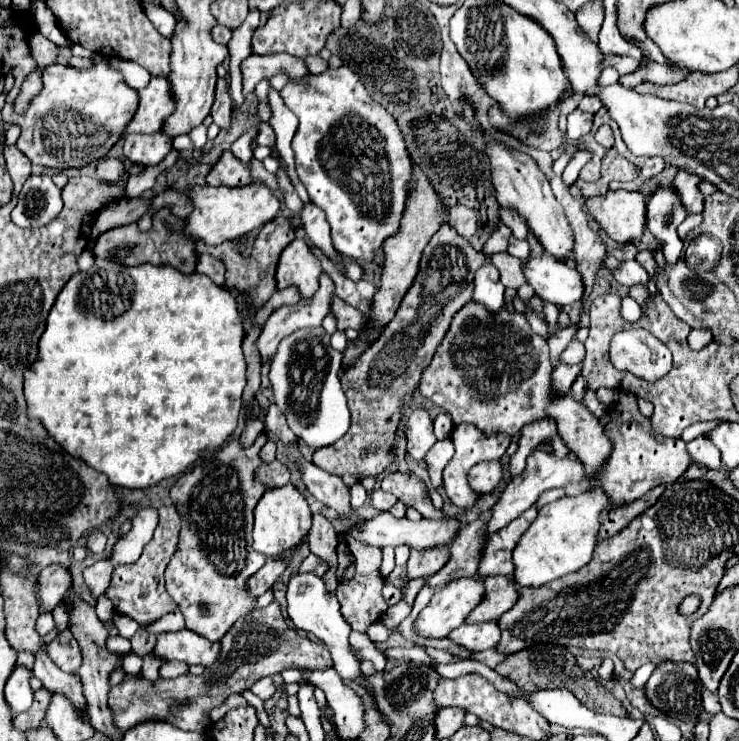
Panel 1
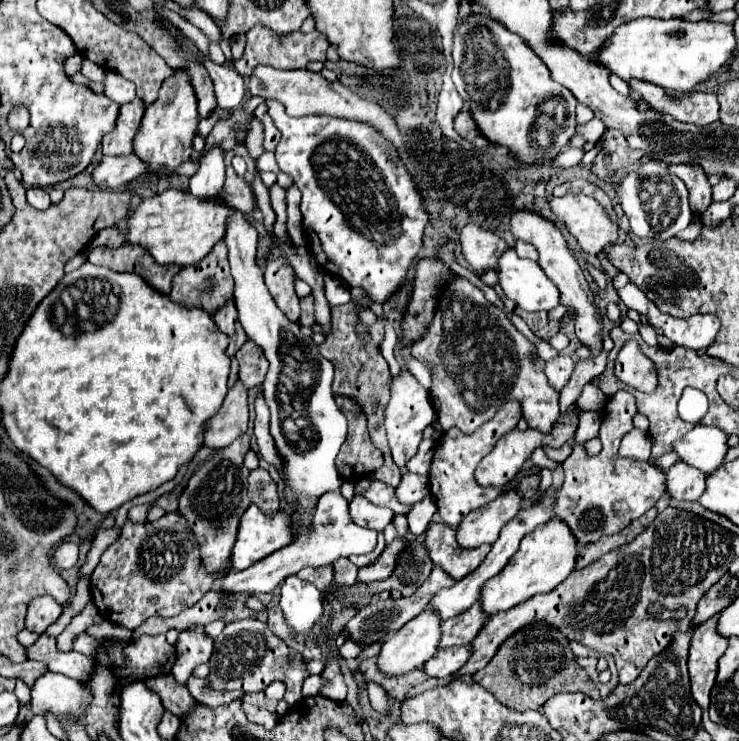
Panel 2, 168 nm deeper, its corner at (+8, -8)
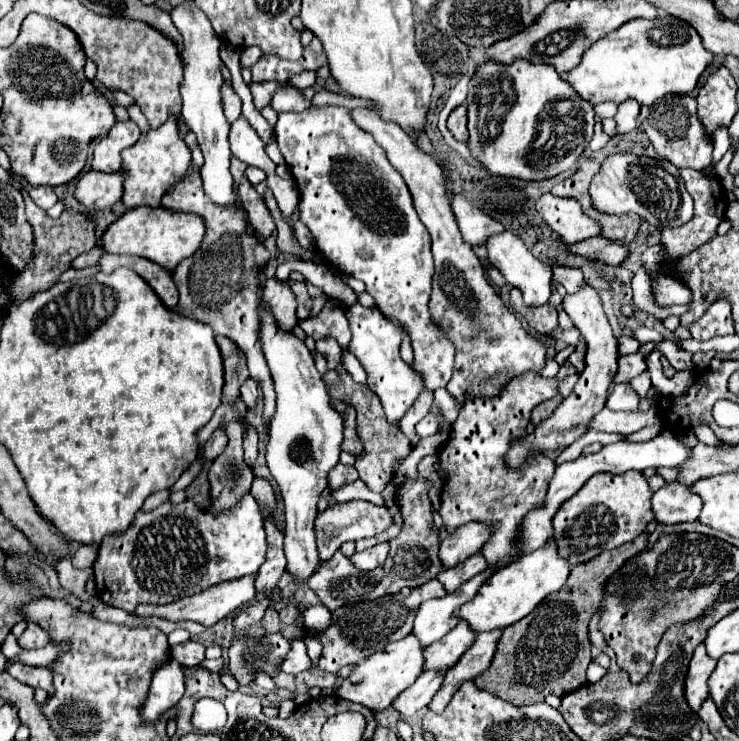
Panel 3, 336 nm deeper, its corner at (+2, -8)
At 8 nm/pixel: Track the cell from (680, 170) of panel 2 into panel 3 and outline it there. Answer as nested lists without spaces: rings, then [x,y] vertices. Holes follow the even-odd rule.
[[[665,95],[653,105],[643,105],[637,117],[637,125],[647,133],[655,151],[669,159],[675,167],[705,169],[711,165],[713,145],[709,139],[705,139],[705,131],[701,131],[701,123],[697,119],[697,103],[691,95]]]

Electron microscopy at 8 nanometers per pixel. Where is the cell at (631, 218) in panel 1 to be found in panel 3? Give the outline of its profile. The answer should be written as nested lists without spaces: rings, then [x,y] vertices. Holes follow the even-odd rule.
[[[545,193],[537,199],[535,209],[543,217],[543,221],[559,235],[563,243],[579,243],[581,239],[599,235],[597,223],[593,223],[593,219],[583,215],[575,199]]]

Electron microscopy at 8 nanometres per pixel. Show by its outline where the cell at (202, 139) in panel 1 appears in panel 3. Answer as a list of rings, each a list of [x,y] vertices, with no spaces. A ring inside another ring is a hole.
[[[227,83],[223,85],[223,107],[225,107],[225,117],[229,119],[229,123],[239,119],[239,115],[241,115],[241,99],[237,97],[237,93],[233,93],[233,89]]]

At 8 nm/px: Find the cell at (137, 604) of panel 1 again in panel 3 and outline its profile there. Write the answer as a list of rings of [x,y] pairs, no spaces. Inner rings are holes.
[[[243,495],[243,499],[233,509],[219,515],[213,515],[203,507],[197,507],[193,499],[187,499],[179,505],[165,501],[153,511],[139,511],[125,535],[109,535],[103,541],[99,557],[93,565],[97,597],[107,605],[125,611],[133,611],[139,603],[173,603],[181,597],[193,595],[221,581],[255,575],[259,567],[265,563],[265,551],[265,529],[253,495]]]

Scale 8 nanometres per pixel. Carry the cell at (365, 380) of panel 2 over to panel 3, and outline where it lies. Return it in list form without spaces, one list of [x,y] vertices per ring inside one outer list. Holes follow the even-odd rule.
[[[341,365],[335,371],[327,371],[323,375],[323,381],[327,385],[331,399],[339,399],[339,401],[355,407],[355,411],[357,411],[357,435],[363,443],[363,453],[357,455],[355,467],[359,471],[361,481],[371,491],[381,493],[393,477],[393,463],[411,453],[411,441],[385,419],[385,413],[383,413],[383,407],[381,407],[381,401],[377,399],[377,395],[373,395],[373,391],[369,391],[367,385],[355,383],[351,379],[351,375]]]

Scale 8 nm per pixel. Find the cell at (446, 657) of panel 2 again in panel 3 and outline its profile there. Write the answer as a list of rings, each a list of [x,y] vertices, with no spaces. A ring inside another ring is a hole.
[[[421,673],[419,679],[409,687],[405,689],[395,701],[393,701],[393,707],[399,711],[399,715],[403,719],[415,715],[419,709],[427,707],[431,697],[435,695],[435,691],[439,689],[441,681],[443,681],[445,673],[441,675],[429,675],[429,673]]]

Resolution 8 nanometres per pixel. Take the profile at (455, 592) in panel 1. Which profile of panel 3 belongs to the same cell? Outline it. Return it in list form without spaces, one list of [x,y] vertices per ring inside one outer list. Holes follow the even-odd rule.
[[[407,635],[405,639],[401,639],[401,643],[389,643],[389,647],[385,647],[381,653],[375,653],[369,659],[357,663],[351,675],[337,689],[337,695],[345,701],[359,703],[371,711],[383,711],[395,701],[401,691],[413,685],[413,681],[421,675],[421,667],[423,647],[421,643],[417,643],[417,639],[413,639],[413,635]]]

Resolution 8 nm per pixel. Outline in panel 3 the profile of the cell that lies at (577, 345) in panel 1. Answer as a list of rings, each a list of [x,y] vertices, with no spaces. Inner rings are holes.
[[[527,371],[511,379],[495,397],[469,399],[451,425],[447,443],[441,447],[439,463],[449,471],[449,483],[441,493],[439,515],[447,529],[457,529],[471,521],[487,523],[491,527],[493,533],[481,549],[489,569],[501,569],[501,563],[509,565],[521,557],[521,551],[515,547],[521,523],[529,511],[543,507],[545,503],[547,485],[557,463],[545,453],[531,453],[521,469],[511,469],[505,463],[505,455],[511,443],[527,433],[533,407],[553,395],[557,395],[557,379],[545,379]],[[524,467],[526,475],[523,475]]]

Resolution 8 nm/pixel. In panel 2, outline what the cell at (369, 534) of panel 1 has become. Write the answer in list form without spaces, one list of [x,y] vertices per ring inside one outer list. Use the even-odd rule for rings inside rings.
[[[329,491],[327,495],[323,495],[317,501],[315,515],[313,515],[311,527],[307,531],[299,533],[299,537],[291,545],[267,555],[259,563],[253,563],[251,567],[247,567],[243,571],[229,573],[227,577],[221,579],[221,587],[229,593],[245,593],[245,591],[273,593],[283,583],[283,579],[287,579],[287,575],[295,575],[303,567],[331,565],[339,557],[371,553],[377,545],[377,537],[379,537],[379,531],[373,531],[369,527],[359,527],[357,523],[353,523],[351,515],[349,515],[349,507],[345,505],[341,491]]]

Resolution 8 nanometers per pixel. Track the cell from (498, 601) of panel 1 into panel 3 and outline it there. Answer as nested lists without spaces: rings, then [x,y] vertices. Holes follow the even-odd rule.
[[[459,623],[455,629],[451,629],[443,639],[439,639],[437,643],[429,645],[423,655],[425,655],[425,663],[423,663],[423,671],[447,671],[451,669],[461,655],[473,645],[475,635],[473,631],[469,631],[469,627],[465,627],[465,623]]]

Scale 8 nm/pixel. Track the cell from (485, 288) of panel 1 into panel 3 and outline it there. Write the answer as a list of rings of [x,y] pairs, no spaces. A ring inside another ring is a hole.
[[[461,195],[453,197],[451,209],[455,213],[459,231],[469,245],[483,245],[485,239],[489,239],[489,235],[505,231],[505,227],[501,223],[497,223],[493,217],[485,215],[483,209],[475,207]]]

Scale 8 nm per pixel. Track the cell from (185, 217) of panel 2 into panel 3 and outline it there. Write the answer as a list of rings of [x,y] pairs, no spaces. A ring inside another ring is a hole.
[[[135,207],[125,211],[117,221],[113,221],[105,229],[101,237],[101,247],[105,253],[137,255],[161,265],[167,271],[173,271],[173,267],[181,263],[181,259],[197,251],[203,235],[205,235],[203,219],[193,213],[171,213],[165,211],[163,207],[159,207],[157,211],[153,211],[151,207]]]

